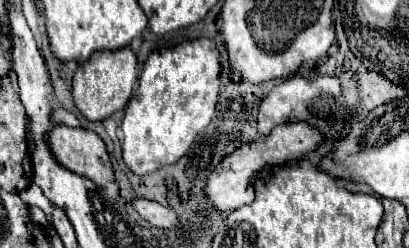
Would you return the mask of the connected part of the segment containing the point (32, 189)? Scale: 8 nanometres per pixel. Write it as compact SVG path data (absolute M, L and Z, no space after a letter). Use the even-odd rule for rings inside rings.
M33 182L27 186L27 190L19 192L21 198L25 198L29 204L37 204L41 210L45 210L45 216L47 216L47 222L51 220L51 212L53 212L53 202L45 198L45 194L41 192L41 188Z

